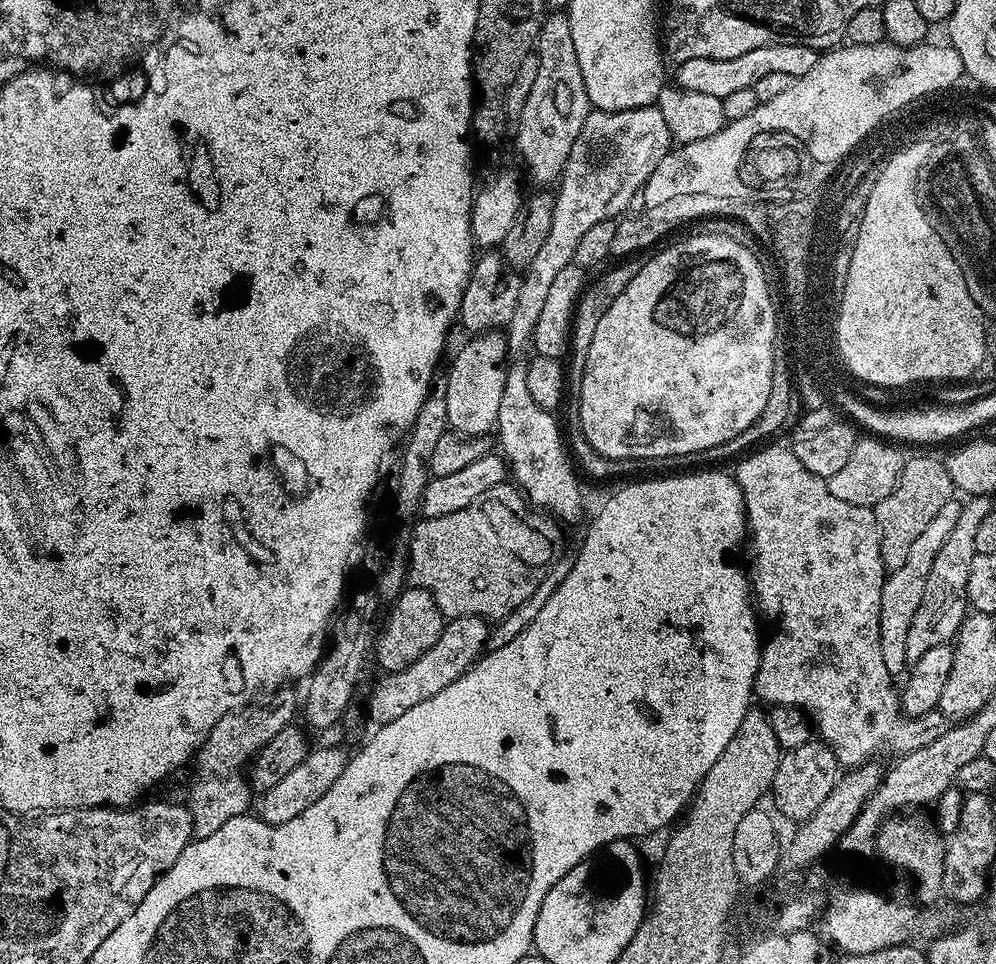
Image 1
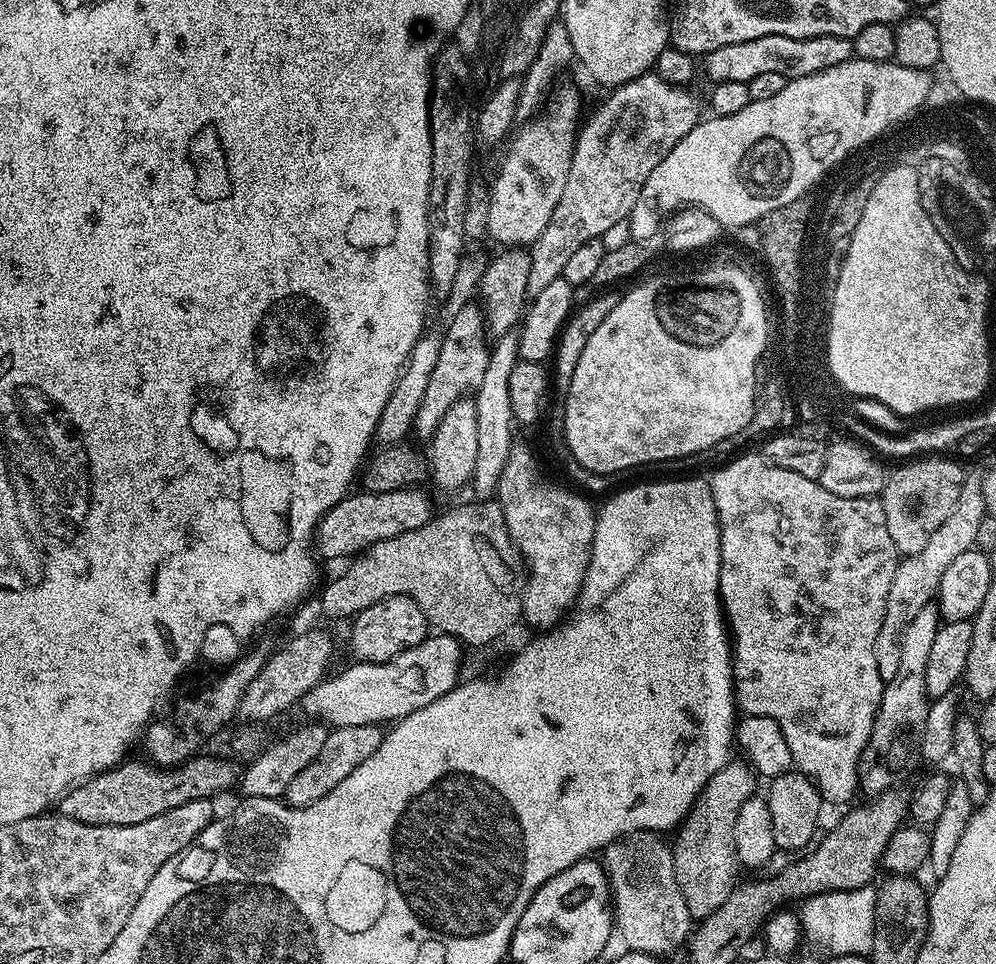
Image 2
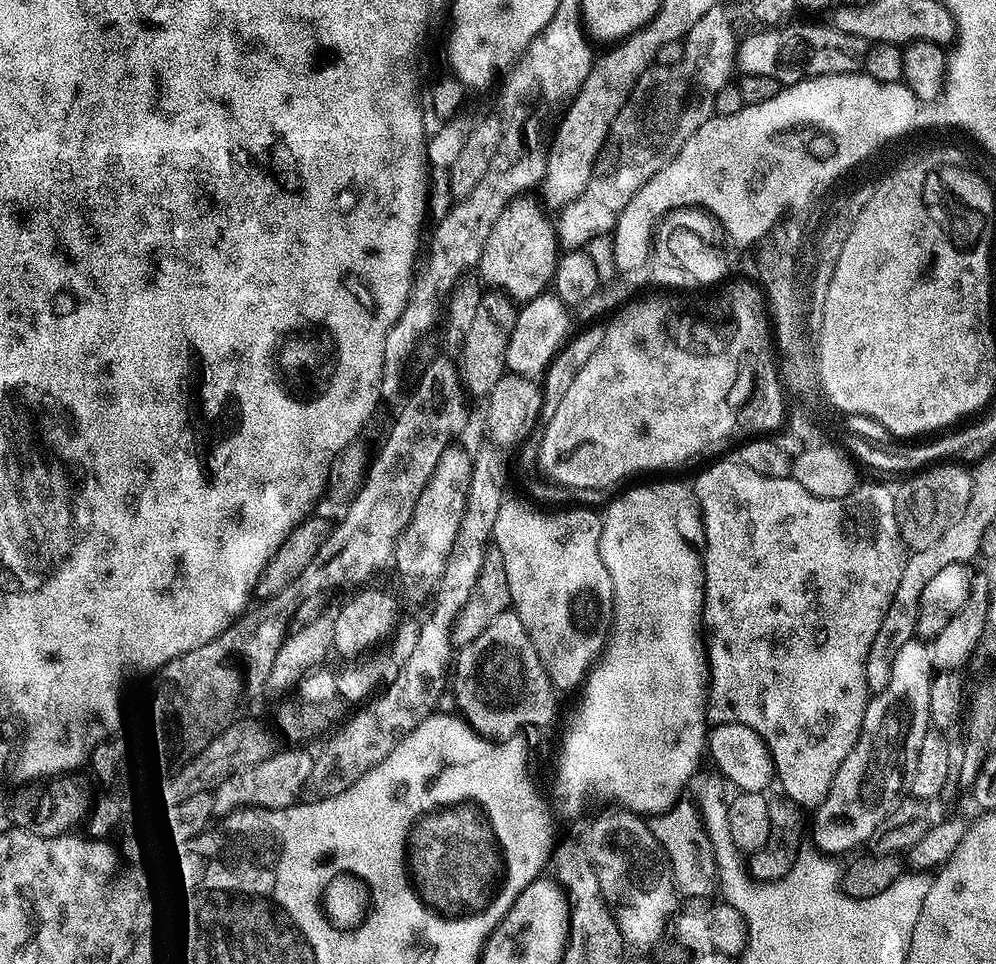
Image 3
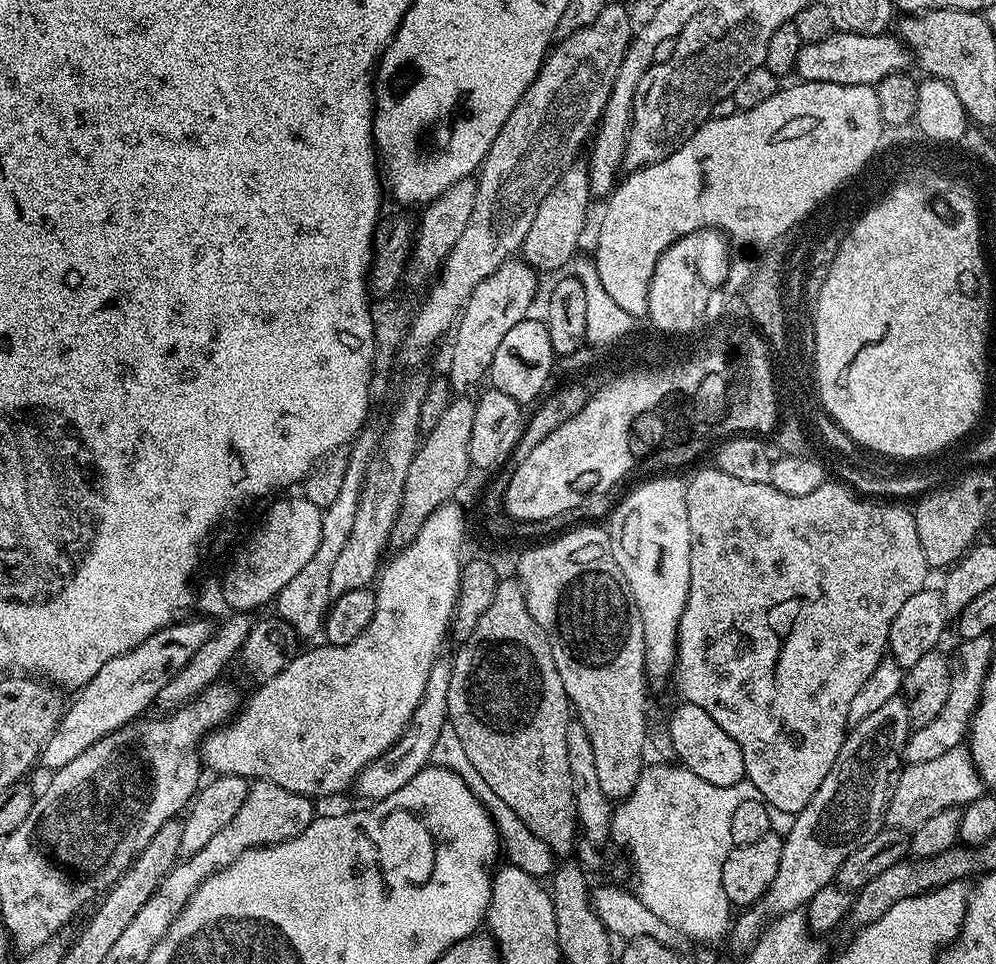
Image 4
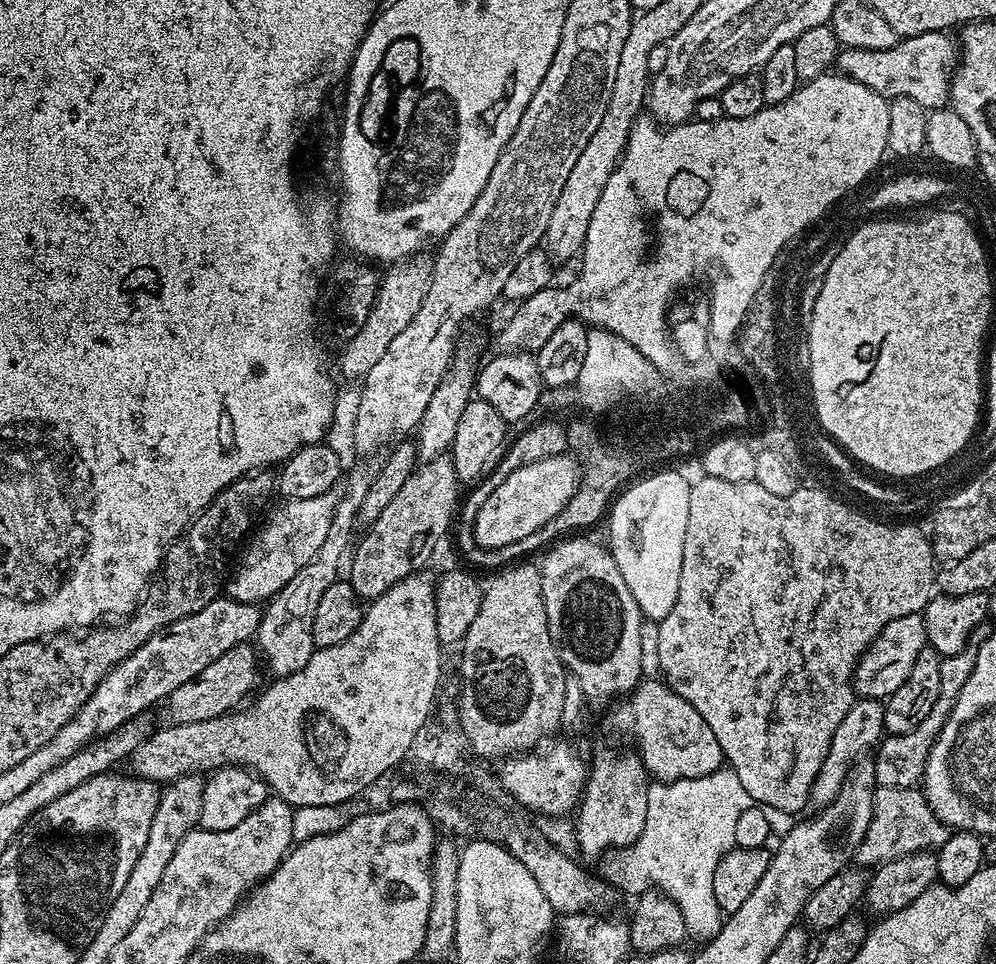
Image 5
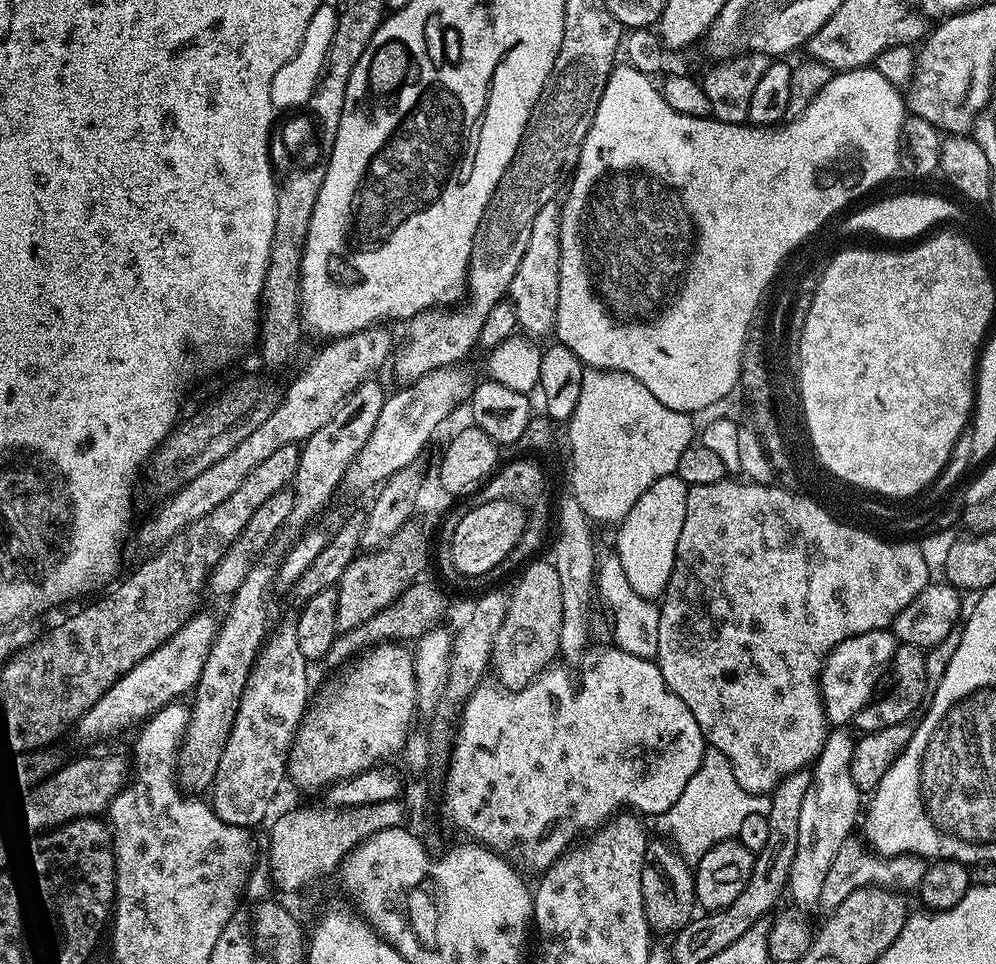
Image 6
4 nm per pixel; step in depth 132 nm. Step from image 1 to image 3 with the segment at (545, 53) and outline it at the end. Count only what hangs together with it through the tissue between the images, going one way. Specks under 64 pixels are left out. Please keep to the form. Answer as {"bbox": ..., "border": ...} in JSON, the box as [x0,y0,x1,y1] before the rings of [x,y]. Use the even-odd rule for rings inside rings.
{"bbox":[476,194,558,304],"border":[[[521,194],[508,203],[506,210],[502,210],[498,222],[494,222],[494,230],[490,230],[490,238],[486,238],[486,246],[482,246],[476,267],[485,287],[492,286],[494,288],[491,289],[504,293],[520,304],[547,291],[553,274],[556,273],[558,259],[555,227],[544,217],[546,214],[541,205],[530,197],[531,195]]]}

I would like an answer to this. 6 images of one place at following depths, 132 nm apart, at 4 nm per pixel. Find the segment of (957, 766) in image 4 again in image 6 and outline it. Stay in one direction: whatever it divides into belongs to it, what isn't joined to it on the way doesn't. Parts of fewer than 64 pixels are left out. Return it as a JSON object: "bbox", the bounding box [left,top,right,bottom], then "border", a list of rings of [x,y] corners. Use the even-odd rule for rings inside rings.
{"bbox":[819,838,929,910],"border":[[[849,838],[838,846],[838,854],[834,854],[834,862],[830,862],[830,870],[826,870],[826,879],[822,881],[822,894],[819,907],[824,910],[837,908],[846,898],[846,894],[854,894],[854,890],[877,884],[882,888],[905,890],[904,888],[919,889],[922,878],[926,874],[929,861],[922,856],[914,856],[907,852],[901,856],[881,856],[863,839]]]}

